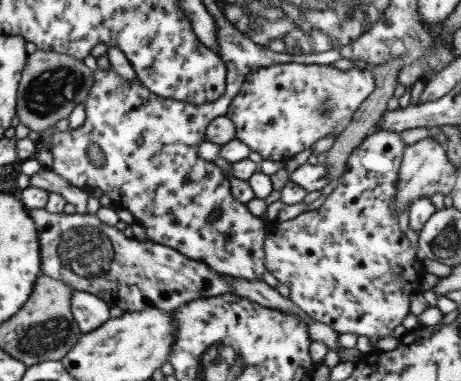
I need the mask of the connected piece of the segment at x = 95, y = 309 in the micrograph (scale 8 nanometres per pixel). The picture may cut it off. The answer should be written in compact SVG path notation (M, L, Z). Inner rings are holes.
M72 290L70 312L81 333L90 332L110 318L108 305L89 292Z

